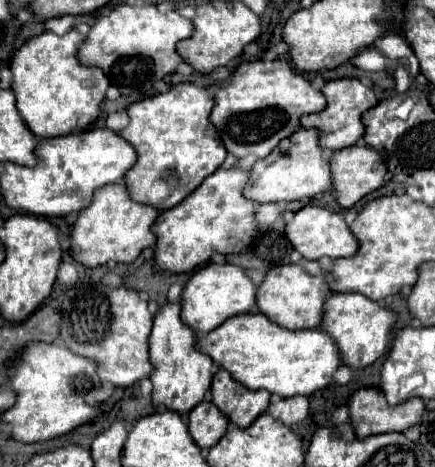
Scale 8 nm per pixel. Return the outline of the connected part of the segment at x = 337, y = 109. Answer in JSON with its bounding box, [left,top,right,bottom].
[301,78,379,150]

